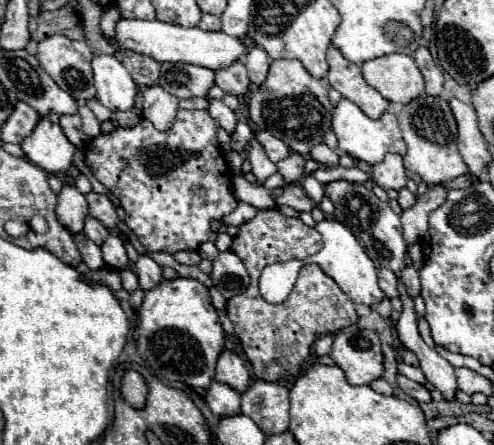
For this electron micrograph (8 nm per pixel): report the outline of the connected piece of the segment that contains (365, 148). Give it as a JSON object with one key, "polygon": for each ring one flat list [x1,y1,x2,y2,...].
{"polygon":[[341,98,339,104,333,108,331,128,333,128,333,132,335,132,337,140,339,140,339,148,343,152,355,156,357,160,365,160,369,164,377,164,377,162,381,162,385,158,387,152,405,154,405,140,401,136,401,130,399,130,395,114,391,114,391,112,385,112,379,120,371,120,351,100]]}

